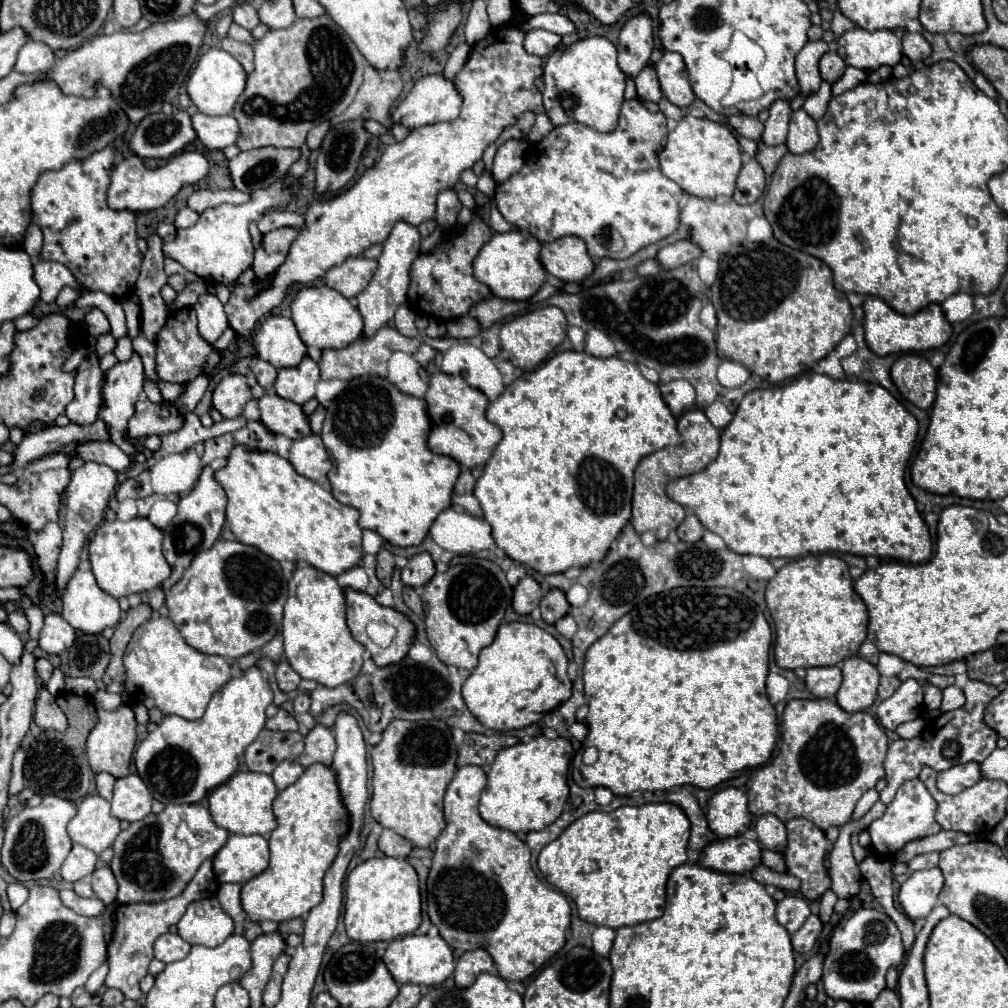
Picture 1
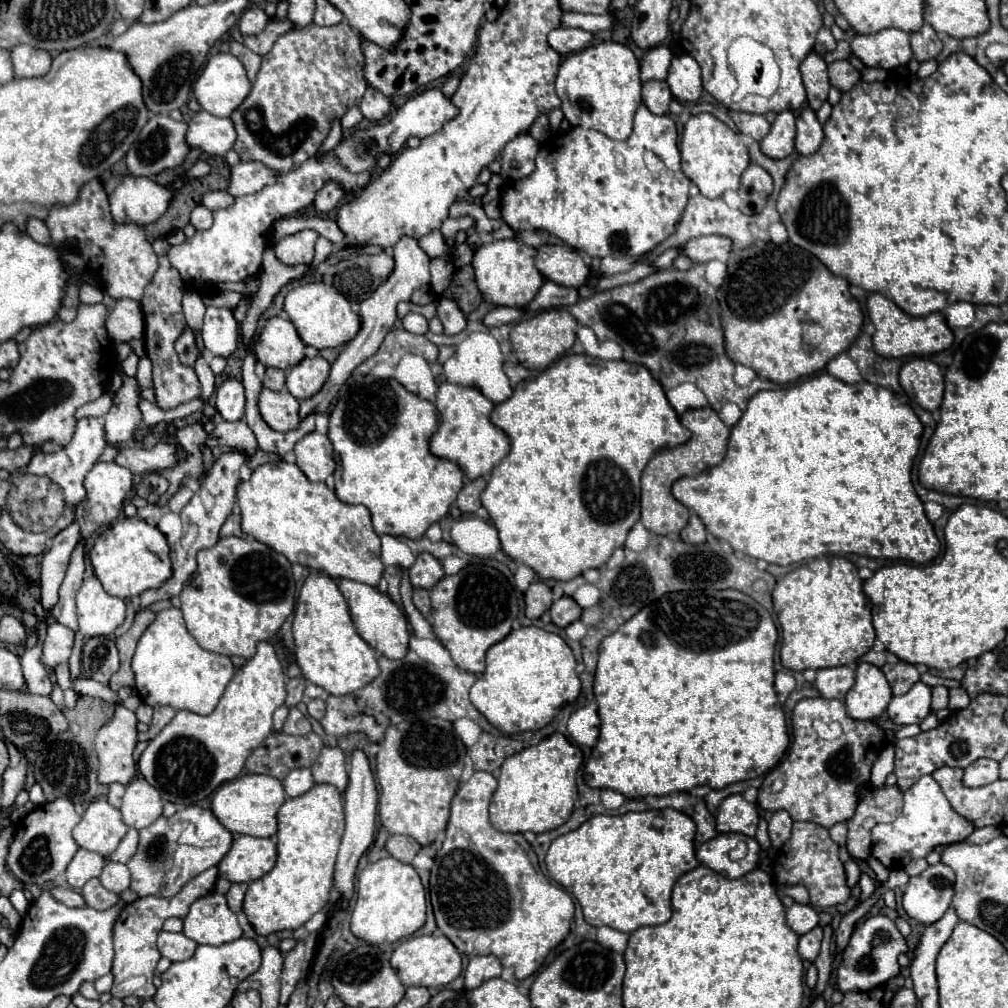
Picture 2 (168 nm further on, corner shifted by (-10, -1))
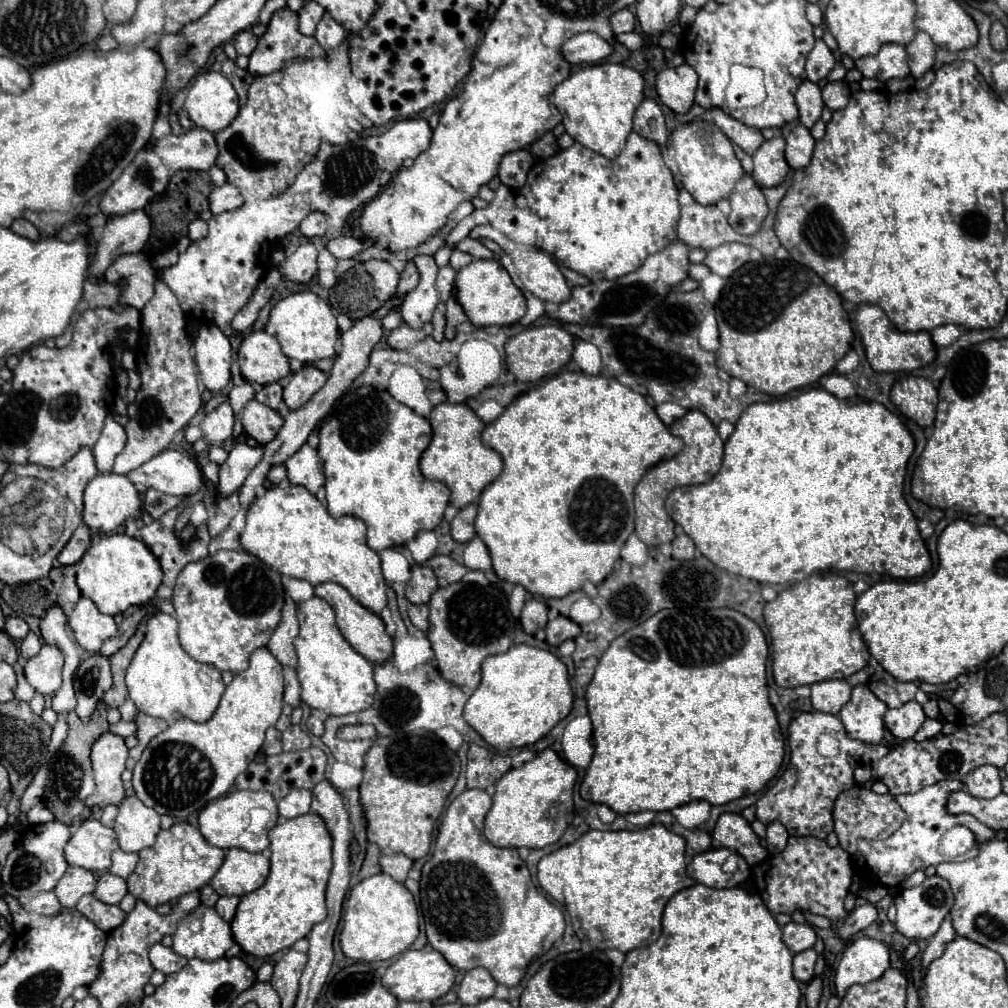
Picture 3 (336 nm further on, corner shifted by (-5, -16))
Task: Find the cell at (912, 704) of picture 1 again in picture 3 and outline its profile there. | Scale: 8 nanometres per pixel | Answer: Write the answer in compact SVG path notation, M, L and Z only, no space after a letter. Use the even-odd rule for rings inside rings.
M910 700L906 702L904 706L900 708L894 708L894 710L888 710L886 712L886 726L888 730L898 738L898 740L906 740L906 738L912 738L918 728L922 726L922 722L926 720L924 716L924 710L918 702Z

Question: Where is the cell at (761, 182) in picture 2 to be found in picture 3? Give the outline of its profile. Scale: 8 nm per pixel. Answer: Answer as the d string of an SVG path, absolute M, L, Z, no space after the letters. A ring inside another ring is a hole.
M758 186L746 192L732 192L730 194L730 216L728 222L738 234L754 234L762 226L768 206L764 194Z

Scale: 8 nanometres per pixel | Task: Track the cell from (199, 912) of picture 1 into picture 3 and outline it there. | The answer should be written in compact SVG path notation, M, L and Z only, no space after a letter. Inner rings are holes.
M200 904L196 910L186 914L178 922L178 930L172 936L172 950L184 958L218 960L234 944L230 924L208 908Z

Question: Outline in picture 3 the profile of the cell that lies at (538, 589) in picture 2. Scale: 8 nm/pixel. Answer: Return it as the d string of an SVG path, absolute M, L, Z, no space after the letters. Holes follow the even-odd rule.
M528 600L526 606L522 608L520 616L522 628L526 634L534 634L538 628L544 628L548 622L548 606L544 600Z

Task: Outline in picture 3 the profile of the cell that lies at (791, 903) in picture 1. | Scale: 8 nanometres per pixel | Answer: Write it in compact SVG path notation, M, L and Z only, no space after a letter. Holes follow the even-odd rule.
M790 922L782 928L782 940L784 944L794 952L802 952L802 950L808 950L808 948L814 948L816 944L816 932L810 924L796 924L796 922Z

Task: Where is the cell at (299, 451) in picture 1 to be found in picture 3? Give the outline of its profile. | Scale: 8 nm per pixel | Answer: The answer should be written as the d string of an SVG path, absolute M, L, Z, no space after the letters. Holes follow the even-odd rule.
M304 444L294 456L290 456L290 460L286 460L286 472L292 484L304 486L310 494L316 494L324 484L322 460L318 452L308 444Z

